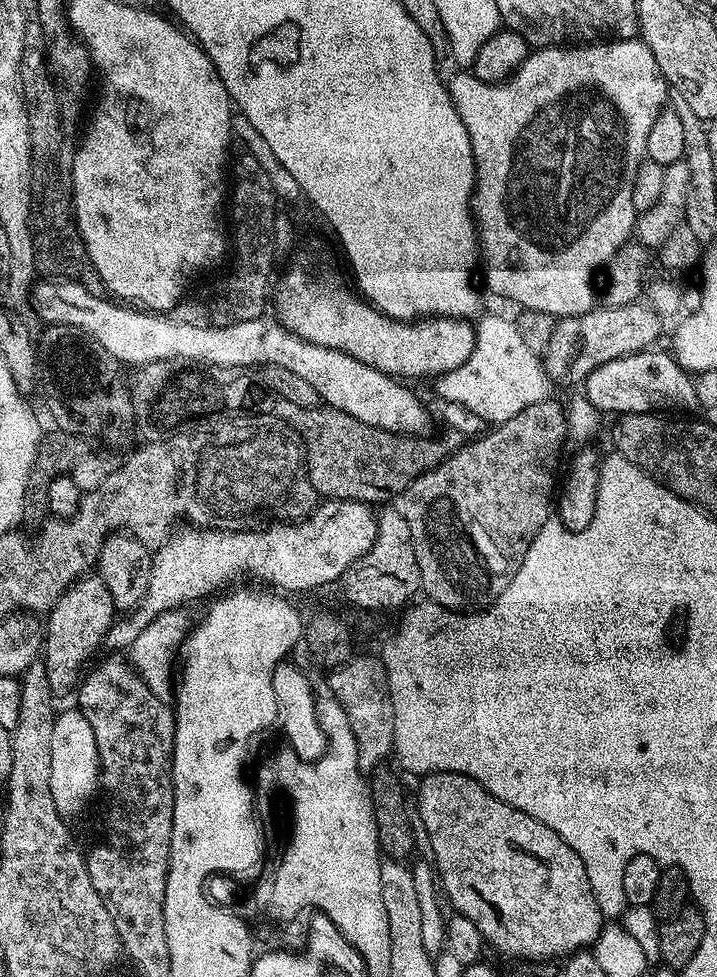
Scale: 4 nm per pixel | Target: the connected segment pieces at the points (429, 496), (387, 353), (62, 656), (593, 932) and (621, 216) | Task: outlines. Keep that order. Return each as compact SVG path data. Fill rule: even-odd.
M555 398L527 406L516 417L495 425L490 431L493 432L470 441L465 448L457 447L437 468L419 476L398 498L398 510L406 518L406 526L410 526L423 595L452 612L483 611L508 591L538 530L553 515L554 493L558 488L556 467L560 464L564 439L570 436L565 405Z
M342 284L334 289L334 306L342 306L342 346L346 346L344 353L400 380L426 376L437 378L462 366L475 347L475 327L469 321L439 317L420 323L408 323L390 319L362 296L346 290Z
M89 574L77 580L75 585L65 592L64 597L52 607L50 619L54 623L80 624L80 632L76 628L60 628L57 632L47 633L46 651L43 653L42 663L53 693L68 692L71 688L73 691L79 685L82 673L85 671L84 663L96 651L101 651L106 634L117 616L118 611L111 594L100 576L96 574Z
M435 772L432 779L423 781L418 787L418 794L420 794L418 820L420 818L424 823L424 828L428 831L428 840L432 843L432 852L436 855L434 864L438 869L439 883L442 885L443 891L444 888L448 891L448 896L452 899L453 906L456 907L455 911L474 922L491 947L493 944L498 951L505 952L508 956L517 956L520 960L552 960L555 956L564 958L569 954L591 949L595 945L597 938L606 927L605 912L592 889L592 882L582 858L557 832L550 830L550 826L546 826L542 822L530 818L530 814L494 798L477 780L471 780L469 776L463 776L457 772Z
M639 39L619 40L615 44L610 42L597 42L587 46L557 46L555 48L544 48L533 51L524 60L524 64L518 71L502 84L487 84L479 80L471 71L460 70L455 76L446 81L448 85L448 93L454 102L454 110L458 110L458 118L462 118L462 122L466 126L466 134L470 138L470 146L474 150L474 162L476 163L476 194L474 197L474 219L478 229L478 243L480 246L480 254L482 257L482 280L488 283L488 288L496 296L501 296L504 300L513 300L516 304L521 304L520 308L529 312L541 312L542 314L550 314L557 318L566 316L581 316L592 311L598 300L598 288L592 285L592 279L596 276L599 268L607 269L622 249L633 239L638 213L634 206L634 180L638 178L638 166L647 157L646 138L650 138L650 130L654 130L654 122L660 117L661 112L665 111L666 105L669 103L669 86L664 81L664 75L658 70L658 62L654 62L654 54L650 54L650 50ZM600 76L609 76L612 80L624 80L624 108L620 104L612 104L607 108L606 105L600 104Z

